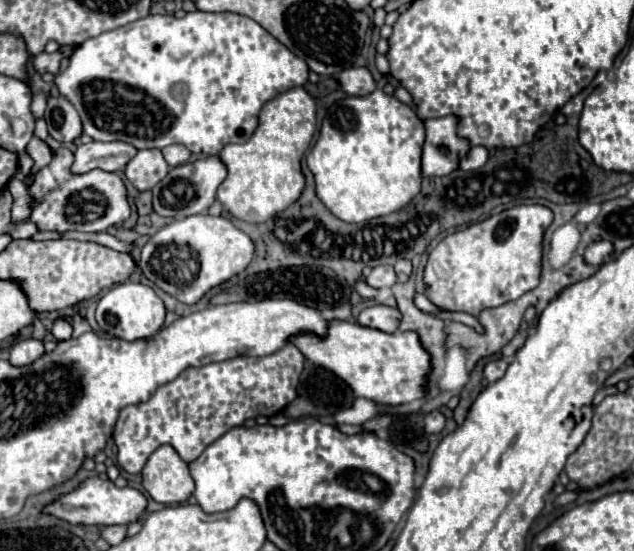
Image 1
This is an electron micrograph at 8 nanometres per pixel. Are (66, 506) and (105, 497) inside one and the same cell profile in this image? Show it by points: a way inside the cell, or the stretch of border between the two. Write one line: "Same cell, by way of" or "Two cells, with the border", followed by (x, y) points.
Same cell, by way of (84, 497), (97, 499)

